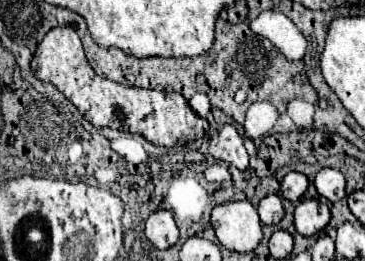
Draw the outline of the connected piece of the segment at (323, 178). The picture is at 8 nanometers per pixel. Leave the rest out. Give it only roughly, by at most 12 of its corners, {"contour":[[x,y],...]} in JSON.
{"contour":[[321,168],[315,188],[337,202],[345,196],[345,178],[335,168]]}

